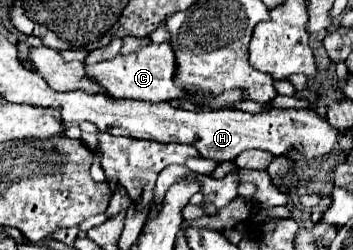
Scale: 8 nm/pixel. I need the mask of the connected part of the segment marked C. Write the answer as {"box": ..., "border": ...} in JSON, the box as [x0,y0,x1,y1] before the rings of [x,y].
{"box":[85,43,193,103],"border":[[[149,43],[141,51],[129,55],[117,55],[115,59],[101,61],[95,65],[85,65],[85,75],[99,83],[111,97],[117,99],[143,100],[152,103],[169,101],[175,97],[193,99],[173,83],[175,75],[175,55],[169,43]]]}

